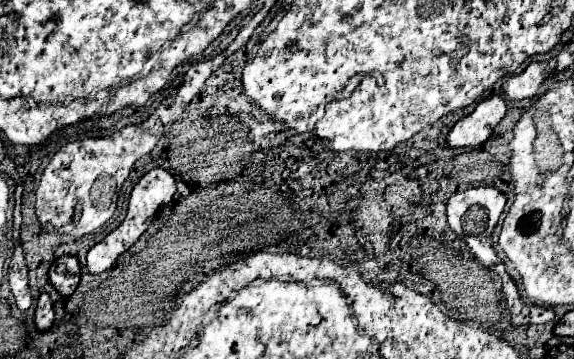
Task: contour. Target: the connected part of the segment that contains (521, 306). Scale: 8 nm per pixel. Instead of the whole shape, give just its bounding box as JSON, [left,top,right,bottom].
[504,279,531,325]

